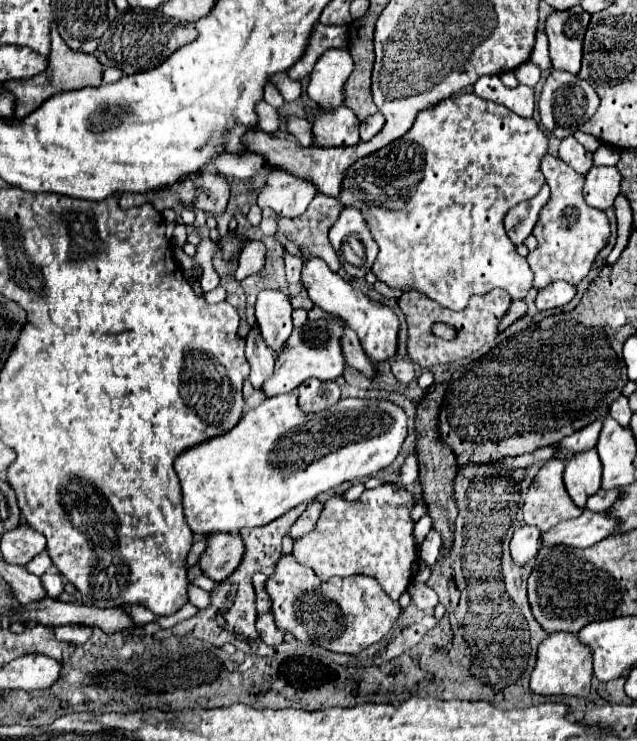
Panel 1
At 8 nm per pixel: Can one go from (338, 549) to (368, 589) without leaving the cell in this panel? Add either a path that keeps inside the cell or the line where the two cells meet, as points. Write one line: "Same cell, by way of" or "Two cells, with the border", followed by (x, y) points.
Two cells, with the border (328, 581), (336, 576), (347, 578), (361, 574), (372, 577), (381, 585), (384, 594), (387, 594), (394, 601)

